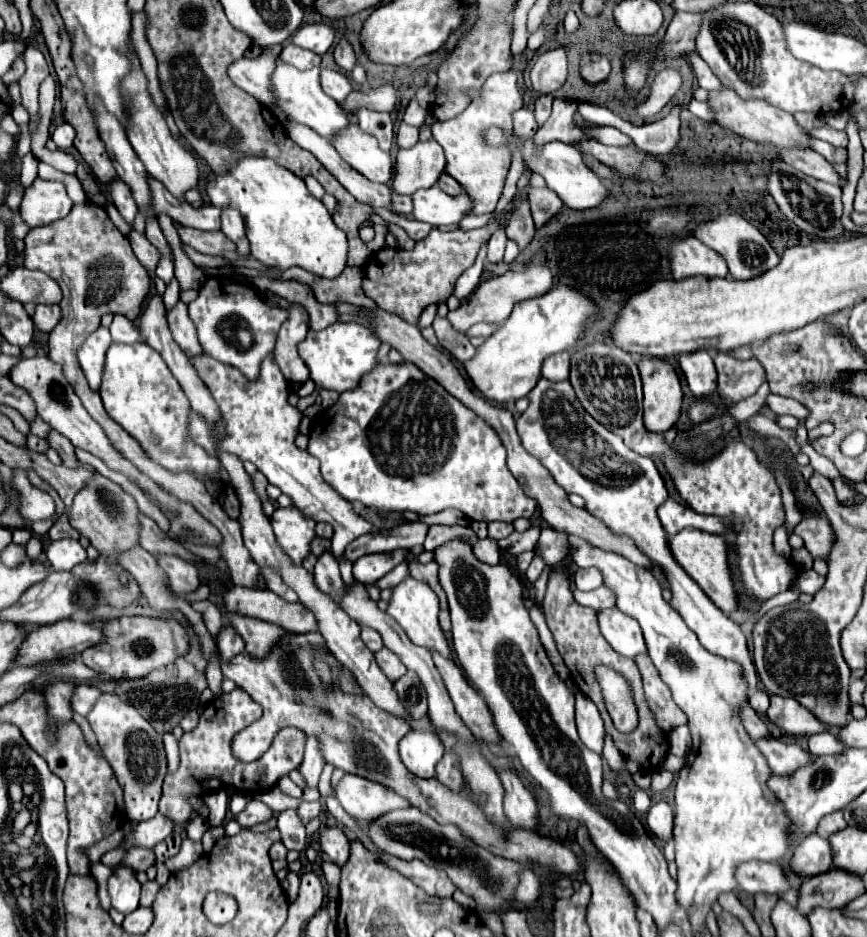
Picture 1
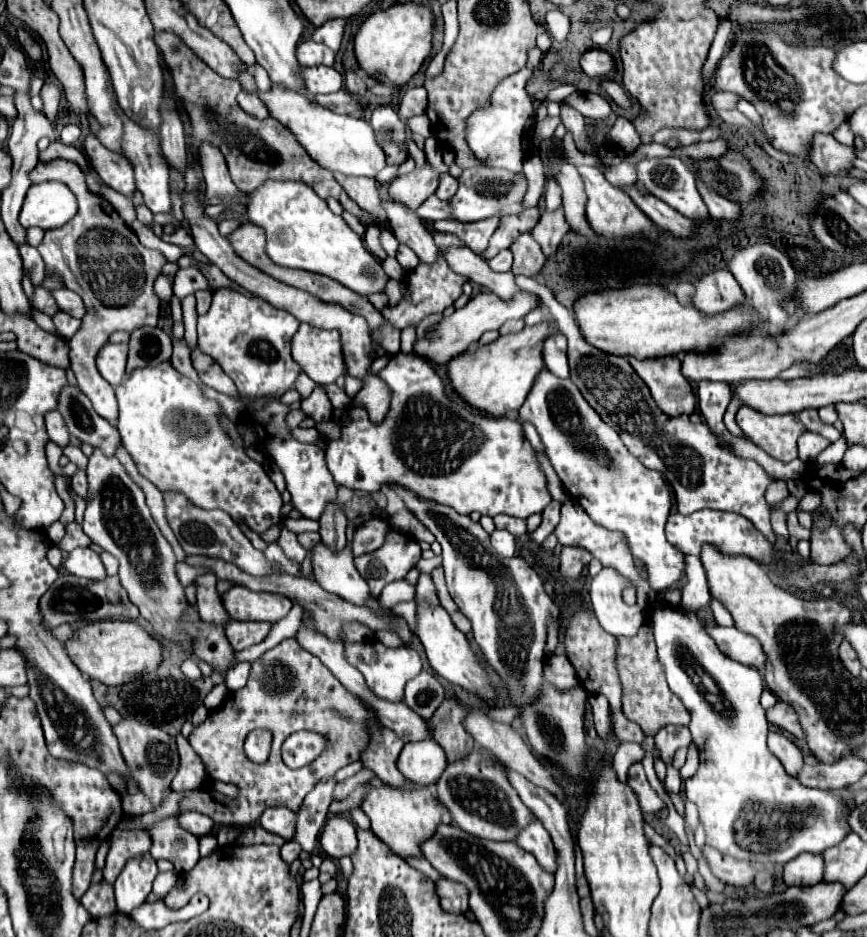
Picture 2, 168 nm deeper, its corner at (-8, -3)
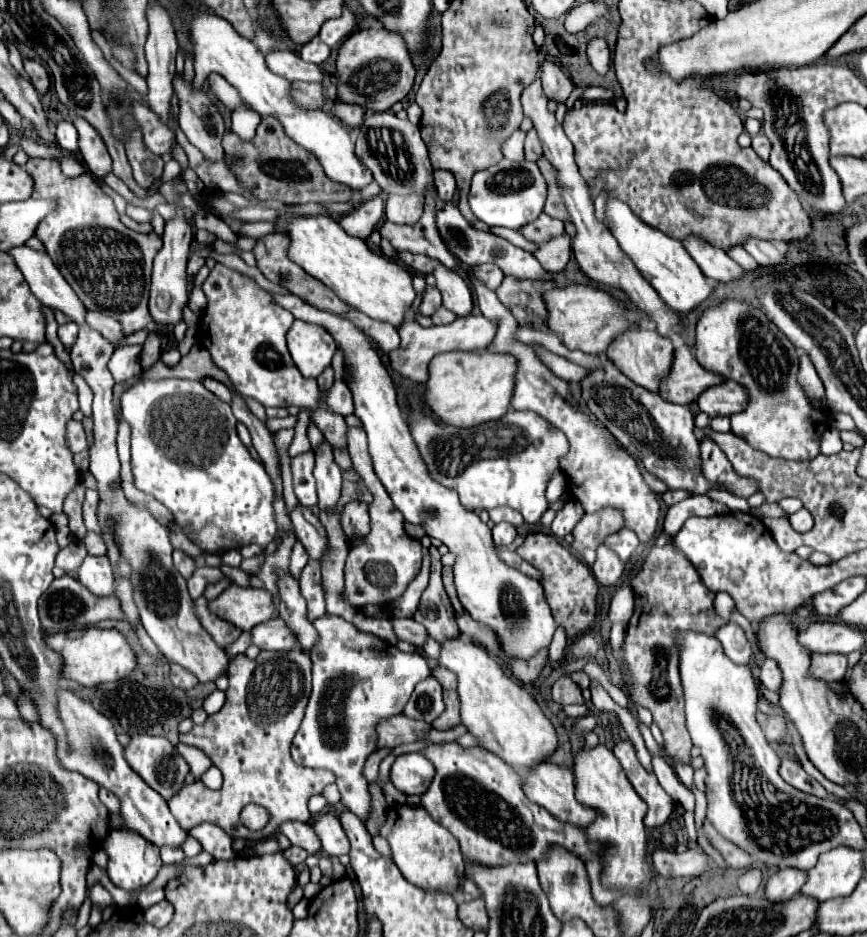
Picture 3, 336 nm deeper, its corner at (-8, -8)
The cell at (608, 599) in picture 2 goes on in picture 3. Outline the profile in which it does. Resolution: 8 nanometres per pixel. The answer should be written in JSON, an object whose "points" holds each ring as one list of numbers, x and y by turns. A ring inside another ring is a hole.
{"points":[[601,544,597,548,597,562,593,564,593,574,599,586,615,588,623,576,623,562,607,546]]}

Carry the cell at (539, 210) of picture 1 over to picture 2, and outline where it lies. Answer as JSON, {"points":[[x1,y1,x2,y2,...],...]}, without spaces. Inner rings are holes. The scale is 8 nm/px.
{"points":[[557,209,557,211,543,211,543,217,533,227,531,235,541,245,545,257,551,257,557,253,567,231,569,231,569,225,565,221,565,213,563,209]]}

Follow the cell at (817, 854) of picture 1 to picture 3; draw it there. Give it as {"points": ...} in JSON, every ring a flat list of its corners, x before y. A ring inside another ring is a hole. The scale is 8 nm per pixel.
{"points":[[797,868,779,870,769,878,769,882,765,886,765,896,771,902,785,902,785,900,793,898,795,894,799,894,805,882,807,882,805,870,797,870]]}

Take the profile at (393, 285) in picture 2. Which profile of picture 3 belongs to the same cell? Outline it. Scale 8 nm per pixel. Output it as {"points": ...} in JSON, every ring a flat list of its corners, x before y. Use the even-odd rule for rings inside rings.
{"points":[[471,314,467,318,457,318,451,324,429,326,429,328,423,328,417,322,403,322,399,326,401,346,399,346,399,350,389,354,391,366,395,372,409,378,411,382,423,384,423,382,427,382,429,364,437,354,449,352,449,350,485,350,493,342,495,330,497,330,497,322,489,322,489,318,483,318,481,314,475,314,475,316]]}

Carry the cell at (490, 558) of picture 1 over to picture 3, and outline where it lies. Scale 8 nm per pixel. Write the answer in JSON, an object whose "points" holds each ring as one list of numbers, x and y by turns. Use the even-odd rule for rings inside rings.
{"points":[[507,522,495,524,495,528,493,528,493,540,495,540,497,546,509,546,509,544,513,544,515,538,517,538,517,530,513,526,509,526]]}

